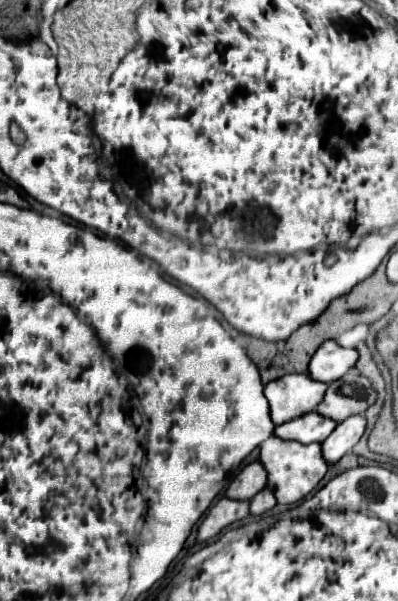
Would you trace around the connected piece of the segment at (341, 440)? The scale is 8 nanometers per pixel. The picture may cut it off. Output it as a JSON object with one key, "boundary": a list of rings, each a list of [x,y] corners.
{"boundary":[[[352,415],[346,421],[338,423],[336,429],[330,433],[330,437],[326,437],[326,441],[322,441],[322,455],[326,459],[328,465],[336,463],[338,459],[342,459],[362,437],[366,427],[366,419],[360,415]]]}

